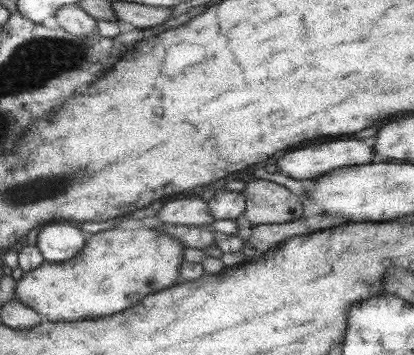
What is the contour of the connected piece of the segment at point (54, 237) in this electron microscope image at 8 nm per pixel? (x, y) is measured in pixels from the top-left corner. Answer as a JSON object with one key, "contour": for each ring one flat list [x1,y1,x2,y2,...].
{"contour":[[48,225,42,229,40,239,35,241,40,247,45,262,63,263,76,258,84,249,88,233,72,225]]}

